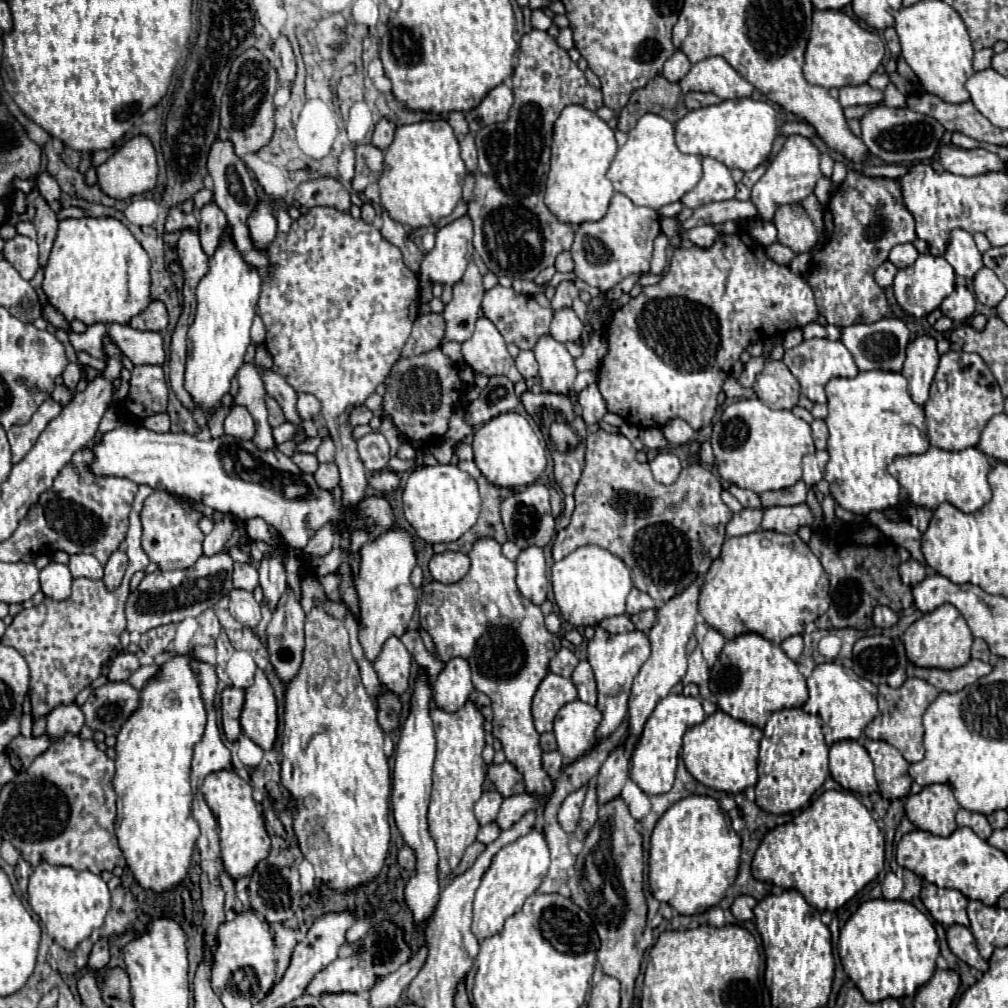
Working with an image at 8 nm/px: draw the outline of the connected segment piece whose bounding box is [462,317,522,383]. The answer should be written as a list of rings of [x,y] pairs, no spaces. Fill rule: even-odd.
[[[480,317],[474,329],[474,335],[462,343],[464,361],[482,375],[504,375],[510,381],[520,381],[514,359],[506,351],[506,343],[494,323],[486,317]]]

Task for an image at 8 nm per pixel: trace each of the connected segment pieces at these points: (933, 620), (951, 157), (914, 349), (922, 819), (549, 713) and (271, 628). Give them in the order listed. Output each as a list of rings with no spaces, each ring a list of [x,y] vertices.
[[[940,605],[932,613],[922,615],[902,635],[902,643],[906,647],[908,659],[916,667],[926,667],[926,669],[958,669],[958,667],[964,667],[970,661],[972,639],[974,637],[970,633],[964,617],[958,613],[958,609],[954,605]]]
[[[942,145],[940,151],[940,165],[954,173],[964,177],[974,177],[986,171],[1002,171],[1006,163],[998,159],[998,155],[978,147],[978,149],[962,149],[956,145]]]
[[[918,337],[908,345],[902,375],[908,381],[912,401],[920,407],[924,407],[928,401],[928,389],[934,379],[938,361],[940,357],[936,351],[936,341],[932,337]]]
[[[928,785],[916,795],[908,795],[906,817],[922,831],[948,837],[958,827],[954,821],[960,805],[950,785]]]
[[[548,673],[536,695],[534,695],[534,703],[532,703],[532,715],[534,715],[534,725],[538,733],[546,733],[552,731],[552,721],[556,717],[556,713],[570,701],[576,701],[576,687],[572,685],[570,679],[564,679],[556,673]]]
[[[288,589],[268,625],[268,655],[270,663],[284,687],[298,675],[304,651],[304,611]]]

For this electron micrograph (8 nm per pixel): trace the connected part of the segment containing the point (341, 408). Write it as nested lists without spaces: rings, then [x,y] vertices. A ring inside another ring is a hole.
[[[314,207],[310,209],[306,215],[302,215],[298,221],[292,221],[292,227],[288,233],[278,233],[276,239],[270,243],[268,247],[268,257],[270,257],[270,273],[262,279],[262,293],[260,293],[260,317],[266,325],[266,331],[268,331],[268,343],[264,341],[266,349],[270,351],[272,359],[274,359],[274,367],[272,371],[282,375],[298,393],[312,393],[320,403],[322,403],[322,417],[324,417],[324,425],[328,427],[330,431],[330,439],[334,441],[336,445],[336,465],[340,469],[340,487],[342,487],[342,507],[352,511],[354,505],[366,495],[366,487],[368,487],[368,479],[366,479],[366,471],[364,471],[364,465],[358,457],[358,451],[356,451],[356,439],[352,437],[352,431],[354,427],[350,425],[348,421],[348,415],[358,407],[362,405],[378,387],[378,383],[382,383],[386,379],[386,375],[390,373],[392,365],[398,361],[400,357],[400,351],[406,343],[406,339],[410,337],[410,329],[412,329],[412,323],[416,321],[418,317],[418,275],[410,269],[406,269],[404,261],[402,261],[402,253],[398,247],[390,245],[388,241],[382,239],[380,231],[374,227],[374,225],[368,225],[364,223],[362,219],[352,219],[352,215],[346,215],[346,213],[338,213],[336,209],[332,207]]]

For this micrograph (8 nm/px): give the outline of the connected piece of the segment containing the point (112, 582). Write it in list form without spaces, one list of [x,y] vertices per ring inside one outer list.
[[[118,549],[118,553],[110,555],[110,559],[108,559],[106,567],[104,567],[104,577],[102,577],[108,591],[114,591],[114,589],[120,587],[126,565],[128,565],[128,557],[126,557],[124,549]]]

